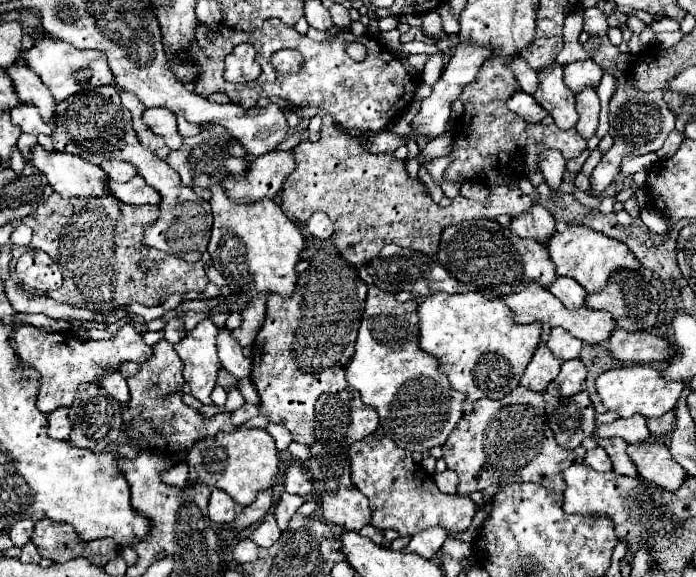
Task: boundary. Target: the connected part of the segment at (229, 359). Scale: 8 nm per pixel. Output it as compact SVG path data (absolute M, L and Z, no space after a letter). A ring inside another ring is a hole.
M220 329L220 333L218 333L218 355L220 355L222 367L228 373L232 373L236 379L250 377L252 361L248 357L244 357L242 347L234 341L234 337L228 329Z

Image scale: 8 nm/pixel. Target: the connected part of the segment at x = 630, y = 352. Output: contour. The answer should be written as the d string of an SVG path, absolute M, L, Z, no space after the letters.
M614 329L606 347L612 353L612 357L638 365L670 359L670 343L648 331L630 333L624 329Z

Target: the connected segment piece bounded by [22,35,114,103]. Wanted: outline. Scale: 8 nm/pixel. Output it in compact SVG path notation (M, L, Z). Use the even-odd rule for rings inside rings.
M44 37L38 43L34 43L34 47L30 51L22 53L28 67L38 73L38 77L42 77L44 85L54 93L54 99L60 103L64 99L68 99L70 95L100 87L100 85L112 85L114 77L112 71L108 67L108 61L104 57L104 53L100 51L90 51L90 49L76 49L74 45L68 45L64 41L52 39L52 37Z

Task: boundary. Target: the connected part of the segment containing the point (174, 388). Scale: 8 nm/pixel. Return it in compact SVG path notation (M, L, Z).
M162 339L154 345L154 355L142 363L142 369L138 371L138 375L128 379L132 399L128 407L122 411L124 431L128 433L128 437L132 439L144 437L140 441L146 443L152 451L170 455L172 451L192 447L194 441L198 441L200 437L216 435L218 431L224 431L224 433L234 431L234 425L230 423L230 413L218 413L214 417L206 417L194 411L192 407L184 405L182 391L180 391L182 385L184 385L182 361L176 355L174 347Z

